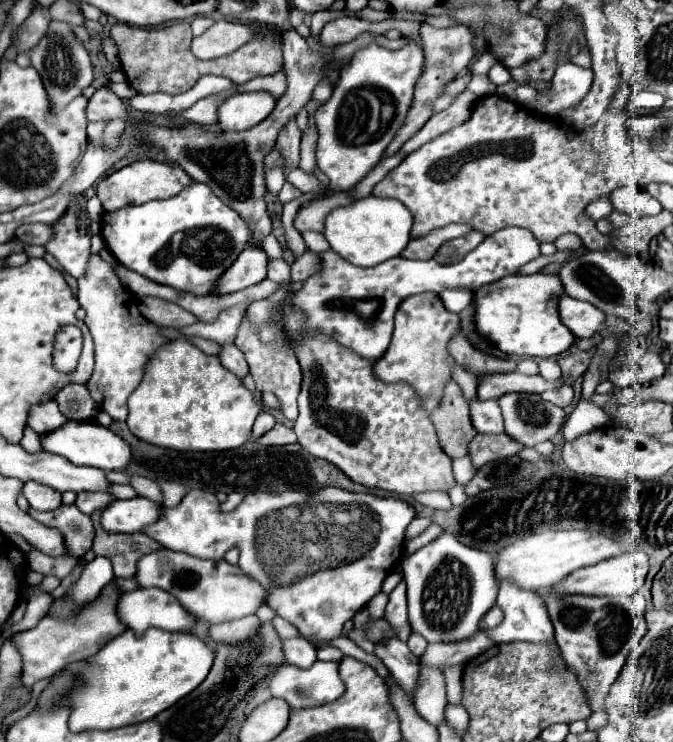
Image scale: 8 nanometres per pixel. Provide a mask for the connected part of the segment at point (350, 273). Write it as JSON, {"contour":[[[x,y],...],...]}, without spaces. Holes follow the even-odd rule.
{"contour":[[[506,227],[490,237],[486,237],[476,249],[472,249],[462,261],[440,265],[434,259],[430,261],[412,261],[404,257],[388,259],[372,269],[356,267],[334,251],[322,253],[322,269],[312,275],[306,283],[302,283],[300,291],[292,295],[296,307],[300,307],[308,315],[308,329],[320,329],[326,335],[332,335],[338,343],[344,343],[358,355],[368,359],[380,359],[390,345],[392,331],[394,331],[394,313],[402,299],[422,291],[440,293],[444,289],[458,289],[466,287],[476,293],[480,287],[494,283],[506,275],[514,275],[522,265],[530,263],[540,255],[540,243],[528,229],[520,227]],[[378,299],[378,309],[370,319],[362,319],[354,307],[348,303]]]}

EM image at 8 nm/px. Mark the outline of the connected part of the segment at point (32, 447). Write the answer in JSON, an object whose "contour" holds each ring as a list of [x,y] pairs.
{"contour":[[[28,427],[26,433],[24,433],[24,439],[20,441],[20,445],[28,451],[28,453],[40,453],[42,451],[42,445],[40,445],[40,437]]]}

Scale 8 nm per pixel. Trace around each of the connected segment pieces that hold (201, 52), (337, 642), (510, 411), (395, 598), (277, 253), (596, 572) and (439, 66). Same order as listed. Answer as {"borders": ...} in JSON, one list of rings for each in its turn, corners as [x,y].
{"borders":[[[[218,21],[206,33],[192,39],[190,51],[202,59],[230,55],[232,49],[248,43],[248,39],[252,39],[252,31],[244,23]]],[[[340,636],[324,643],[324,645],[328,644],[340,649],[343,655],[354,657],[354,659],[358,659],[358,661],[364,661],[364,663],[372,665],[372,667],[378,671],[378,675],[380,675],[380,677],[384,677],[384,671],[386,671],[386,667],[384,667],[384,665],[382,665],[382,663],[376,659],[376,655],[370,655],[370,653],[362,651],[362,649],[360,649],[360,647],[358,647],[358,645],[356,645],[348,637]]],[[[510,393],[510,395],[502,395],[498,399],[500,407],[502,407],[502,415],[504,415],[504,429],[510,437],[514,437],[516,441],[520,441],[526,447],[534,447],[542,441],[552,439],[564,423],[564,409],[544,401],[540,395],[536,393]]],[[[400,581],[396,585],[396,589],[392,591],[384,619],[388,623],[392,623],[392,627],[396,629],[396,637],[400,637],[402,641],[408,639],[408,635],[410,635],[408,625],[410,623],[408,623],[408,611],[406,611],[406,583],[404,581]]],[[[270,233],[264,238],[262,246],[264,247],[264,250],[268,253],[268,256],[270,258],[282,258],[283,257],[282,246],[277,241],[273,233]]],[[[640,549],[628,551],[624,555],[618,555],[616,559],[596,563],[596,567],[584,567],[580,571],[574,571],[556,587],[556,591],[576,591],[580,595],[634,595],[644,585],[648,571],[648,555]]],[[[426,23],[420,27],[420,37],[422,37],[422,43],[424,43],[424,67],[422,67],[422,73],[420,73],[420,79],[416,83],[416,91],[414,91],[414,101],[412,101],[412,107],[408,109],[408,115],[404,119],[404,125],[398,129],[396,137],[392,139],[392,143],[386,147],[384,151],[384,157],[390,157],[392,153],[396,153],[414,133],[418,133],[424,123],[430,119],[432,115],[432,107],[430,103],[440,97],[444,93],[444,87],[456,79],[456,75],[466,69],[466,65],[472,61],[474,57],[474,47],[472,47],[472,31],[464,25],[456,25],[456,27],[448,27],[448,29],[434,29],[434,27],[428,27]]]]}

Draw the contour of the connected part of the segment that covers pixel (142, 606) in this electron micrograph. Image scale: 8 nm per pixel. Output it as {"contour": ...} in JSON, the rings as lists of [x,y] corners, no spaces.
{"contour":[[[150,587],[124,593],[118,601],[118,617],[136,635],[144,629],[158,627],[164,631],[190,631],[198,617],[188,613],[168,591]]]}

